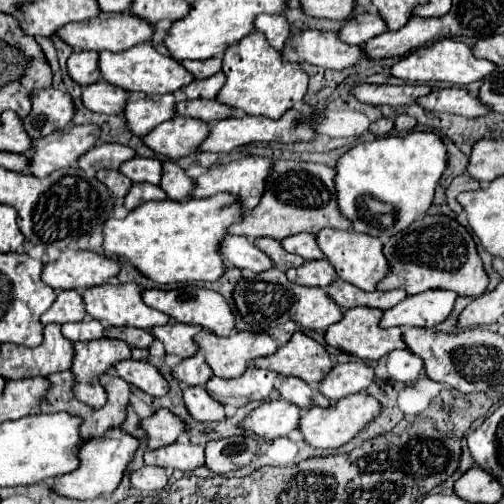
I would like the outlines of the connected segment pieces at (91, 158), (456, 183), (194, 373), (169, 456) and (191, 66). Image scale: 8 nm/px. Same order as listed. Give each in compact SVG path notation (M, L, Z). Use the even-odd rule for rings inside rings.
M96 144L92 150L88 150L86 154L80 156L78 166L86 174L94 174L102 168L116 170L116 168L120 168L122 162L126 162L134 156L136 156L136 152L128 146L122 146L122 144Z
M468 174L456 176L456 178L452 180L452 184L448 186L448 190L446 190L446 204L448 204L448 208L450 208L452 212L460 214L460 212L462 212L462 206L456 204L456 196L458 196L460 192L466 192L466 190L480 190L480 188L482 188L480 182L476 182L476 180L470 178Z
M196 352L194 356L176 364L172 368L172 376L186 386L204 386L208 378L212 378L212 370L204 362L204 354Z
M176 442L172 446L162 446L156 450L148 450L144 454L144 462L150 466L176 468L176 470L194 470L204 466L204 448L190 442Z
M216 56L216 58L208 58L208 60L184 60L182 66L196 78L196 80L202 80L202 78L210 78L212 74L218 74L220 68L222 68L222 58Z

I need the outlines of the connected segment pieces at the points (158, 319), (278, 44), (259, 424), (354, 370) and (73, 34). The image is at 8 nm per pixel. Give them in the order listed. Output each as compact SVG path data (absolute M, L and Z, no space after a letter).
M104 284L104 286L96 286L96 288L86 288L82 292L82 300L86 306L86 312L102 322L102 324L110 324L110 326L134 326L134 328L144 328L150 330L158 324L168 324L170 318L150 306L146 306L140 298L142 286L138 284Z
M258 14L254 18L254 30L262 32L266 36L268 44L276 50L282 50L282 46L290 38L288 22L280 14Z
M278 400L262 402L258 408L254 408L238 426L242 432L256 434L264 440L274 440L280 436L288 436L286 432L292 432L300 420L300 408Z
M364 362L338 364L328 372L328 378L318 384L318 390L330 400L336 402L348 394L364 392L374 380L374 370Z
M120 12L120 14L100 14L92 20L84 20L84 22L72 22L68 26L62 26L60 30L56 30L56 36L62 38L68 46L72 46L74 50L94 50L94 52L102 52L102 50L110 50L110 52L122 52L128 50L136 44L148 42L152 38L154 28L148 22L140 22L142 18L136 18L128 12Z

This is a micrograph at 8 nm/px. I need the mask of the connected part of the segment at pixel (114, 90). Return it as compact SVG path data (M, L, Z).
M100 80L96 84L90 84L82 90L82 104L84 108L100 114L120 114L124 110L128 92L120 90L118 86L108 86L108 82Z

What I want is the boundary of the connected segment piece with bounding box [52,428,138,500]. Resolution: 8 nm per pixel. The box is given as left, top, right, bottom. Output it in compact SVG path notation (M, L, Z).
M120 428L108 430L104 434L104 438L86 442L78 454L80 468L56 478L52 484L52 492L58 496L76 498L76 500L90 500L102 492L114 492L122 480L122 474L126 472L128 462L132 460L134 452L136 452L136 446L138 446L138 440Z

